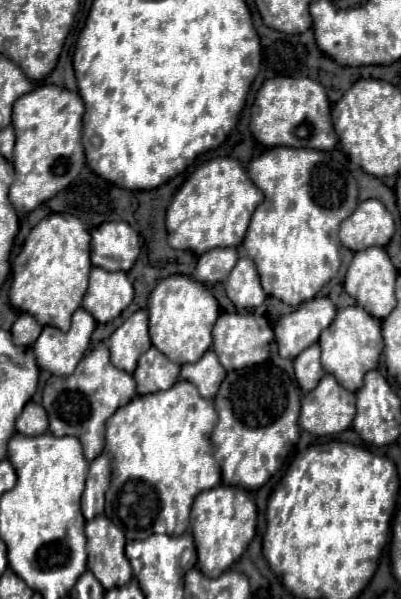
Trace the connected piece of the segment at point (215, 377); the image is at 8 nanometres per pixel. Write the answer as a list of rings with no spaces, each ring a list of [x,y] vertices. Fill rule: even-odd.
[[[208,350],[194,364],[184,364],[180,370],[180,378],[192,382],[200,390],[202,398],[214,398],[224,376],[226,376],[226,370],[222,370],[222,364],[218,362],[218,356],[214,354],[214,350]]]

